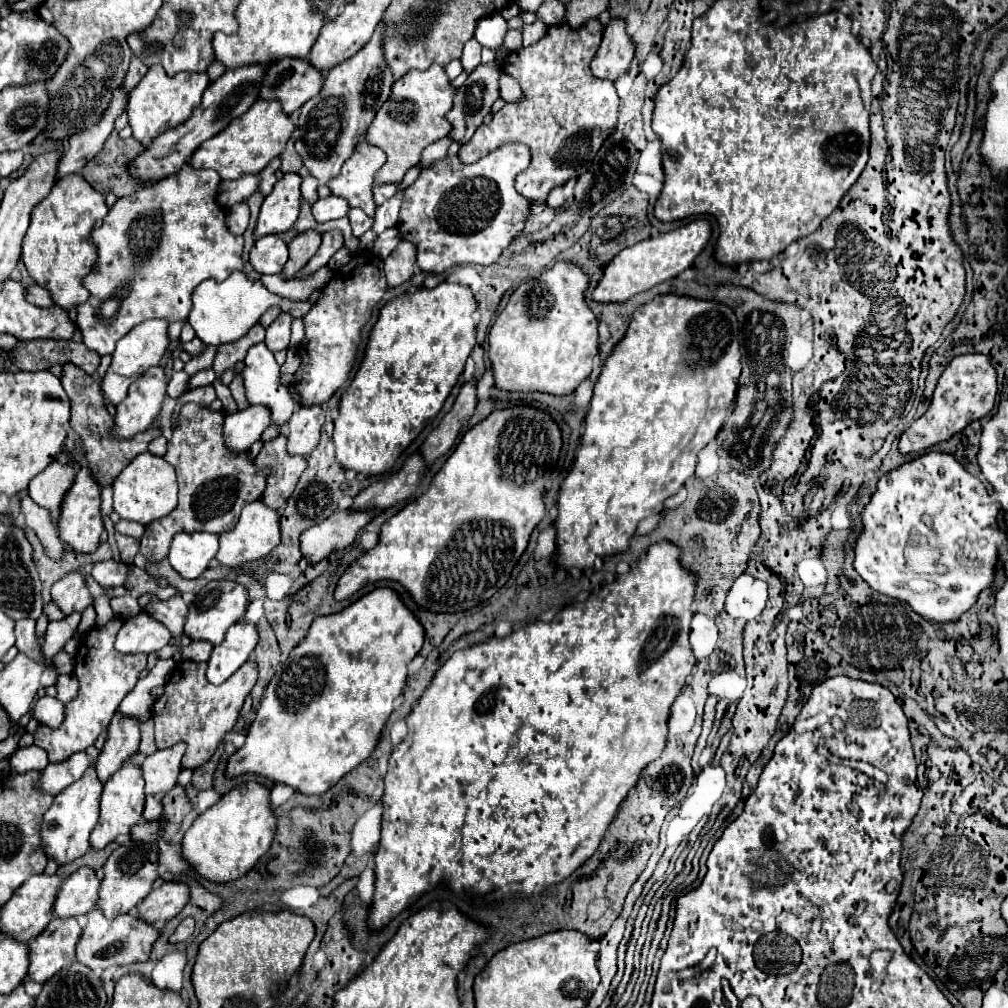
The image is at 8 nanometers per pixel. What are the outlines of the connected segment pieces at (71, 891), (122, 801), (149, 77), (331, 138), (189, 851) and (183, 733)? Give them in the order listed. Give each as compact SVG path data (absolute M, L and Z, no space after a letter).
M81 867L75 873L71 873L55 899L53 911L57 917L79 917L91 911L97 905L97 893L99 893L101 881L97 877L97 871L91 867Z
M129 759L103 787L101 813L99 813L99 823L95 825L95 829L91 833L91 847L103 849L117 835L129 833L129 829L141 819L143 807L145 807L145 793L143 793L143 781L141 781L141 765L137 765L133 759Z
M161 65L149 67L147 75L129 93L127 117L129 117L129 127L133 129L133 137L149 145L161 133L185 123L193 115L195 105L201 103L203 91L209 87L209 83L211 79L207 77L207 73L177 73L175 77L167 77Z
M383 23L377 25L371 41L357 55L349 57L349 61L343 61L327 73L323 91L301 107L295 151L299 153L309 175L315 177L321 185L327 185L333 177L337 177L341 165L353 153L355 145L365 139L377 109L387 101L391 93L393 77L383 59L381 33Z
M255 781L237 785L219 803L201 813L183 837L183 857L195 871L213 883L227 883L243 877L263 857L275 837L277 819L271 807L271 791Z
M181 661L173 669L169 685L165 685L165 693L153 705L153 721L155 721L155 743L159 749L171 747L179 741L187 745L183 767L195 769L211 759L217 745L223 737L235 727L239 711L243 707L245 697L257 683L257 665L255 661L247 661L241 665L233 677L229 677L221 685L213 685L205 677L207 663Z

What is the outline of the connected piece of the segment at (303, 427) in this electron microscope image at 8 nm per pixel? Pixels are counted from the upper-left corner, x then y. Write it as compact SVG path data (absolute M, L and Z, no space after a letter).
M321 405L299 407L287 425L287 449L293 455L307 457L319 443L319 433L325 423Z

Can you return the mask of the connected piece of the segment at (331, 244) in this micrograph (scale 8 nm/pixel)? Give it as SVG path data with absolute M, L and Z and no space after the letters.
M333 229L333 231L323 233L321 247L319 247L319 249L317 249L317 253L313 255L313 259L305 265L305 269L297 273L297 277L311 275L311 273L315 273L319 267L327 265L327 263L329 263L329 259L331 259L331 257L333 257L341 247L343 247L343 235L341 235L341 231Z

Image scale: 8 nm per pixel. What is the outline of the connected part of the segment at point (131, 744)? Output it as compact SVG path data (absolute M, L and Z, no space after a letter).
M113 717L109 723L109 737L101 755L97 757L97 775L105 783L125 759L137 753L139 747L139 721L125 721L125 717Z

